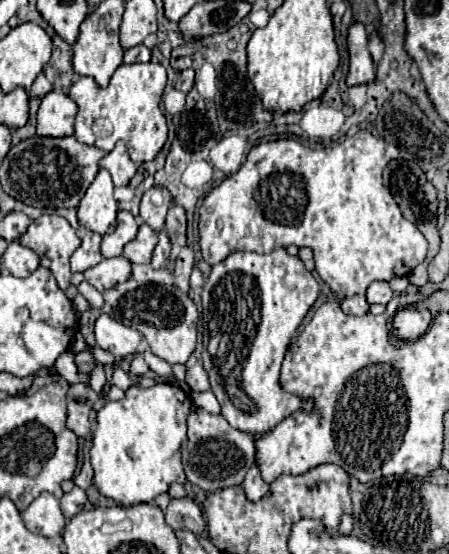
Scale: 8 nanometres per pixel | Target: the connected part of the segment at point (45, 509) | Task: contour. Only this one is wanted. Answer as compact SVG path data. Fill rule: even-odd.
M42 492L22 512L22 520L30 532L36 532L36 534L46 536L46 538L58 536L66 526L66 518L60 512L60 500L48 492Z

